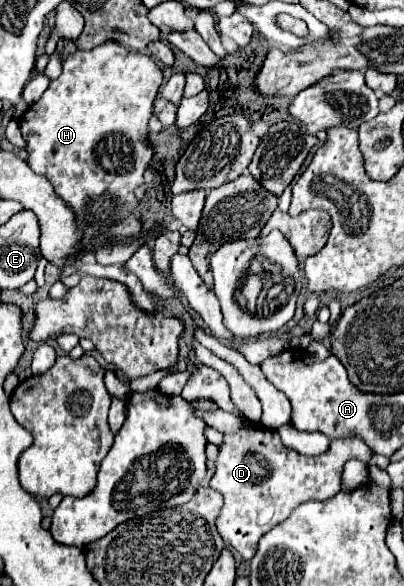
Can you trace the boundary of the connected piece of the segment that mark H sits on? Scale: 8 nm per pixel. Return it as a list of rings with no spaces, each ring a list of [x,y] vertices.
[[[102,43],[90,51],[72,53],[62,63],[62,75],[48,85],[44,95],[20,119],[28,153],[26,163],[34,173],[48,177],[56,195],[74,211],[82,231],[80,247],[96,251],[114,245],[110,241],[134,241],[142,233],[142,221],[136,217],[140,199],[134,191],[144,185],[144,171],[154,157],[148,141],[148,121],[160,85],[162,71],[148,55],[132,53],[122,49],[122,45]]]

